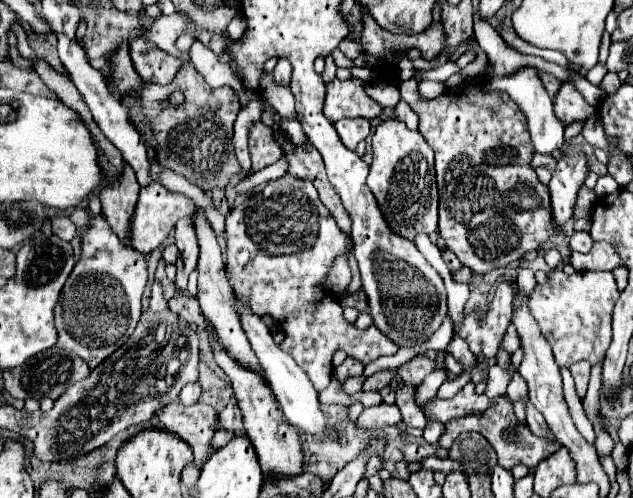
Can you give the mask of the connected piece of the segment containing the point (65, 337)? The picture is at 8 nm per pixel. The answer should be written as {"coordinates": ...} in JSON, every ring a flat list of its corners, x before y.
{"coordinates":[[97,216,87,224,87,232,81,236,81,242,81,260,69,274,61,290,59,304,55,306,55,326,59,332,57,346,67,352,75,352,93,370,131,338,141,316,147,264,143,254,131,250,113,234,103,216]]}

